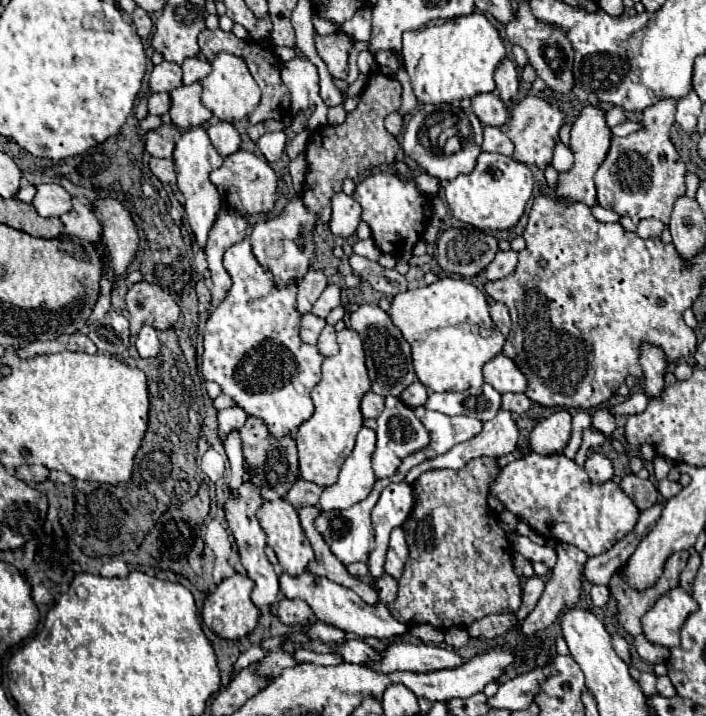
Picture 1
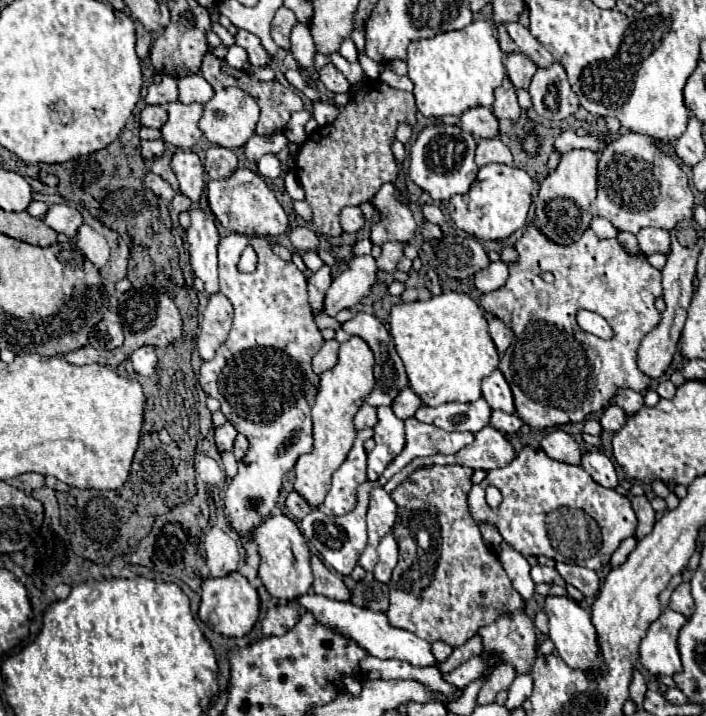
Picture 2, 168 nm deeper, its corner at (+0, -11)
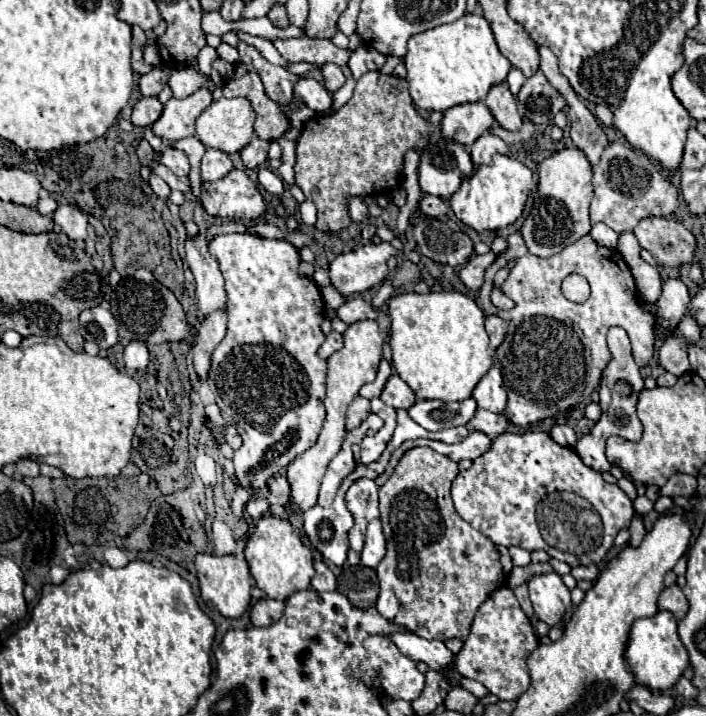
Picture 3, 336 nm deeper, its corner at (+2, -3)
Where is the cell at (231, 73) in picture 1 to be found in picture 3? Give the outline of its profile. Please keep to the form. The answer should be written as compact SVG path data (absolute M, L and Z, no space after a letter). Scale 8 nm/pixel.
M244 97L216 99L196 119L196 135L206 147L236 153L254 135L254 109Z

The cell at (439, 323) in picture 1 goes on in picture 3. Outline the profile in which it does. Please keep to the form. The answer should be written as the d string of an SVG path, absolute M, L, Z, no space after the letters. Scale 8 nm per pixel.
M460 291L440 293L402 293L388 301L388 315L392 319L390 345L392 345L392 367L402 381L414 391L418 399L440 399L440 401L464 401L472 395L476 383L492 367L496 351L488 347L488 333L484 329L482 309Z

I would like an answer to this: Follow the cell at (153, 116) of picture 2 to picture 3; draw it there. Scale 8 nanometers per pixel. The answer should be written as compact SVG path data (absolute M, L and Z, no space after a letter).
M142 97L136 105L134 105L134 113L132 113L132 123L136 127L146 127L152 125L160 115L162 115L162 103L158 101L158 97Z

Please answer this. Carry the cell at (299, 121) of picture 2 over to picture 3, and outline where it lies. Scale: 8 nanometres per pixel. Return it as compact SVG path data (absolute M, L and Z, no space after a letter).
M360 45L360 47L352 53L352 57L350 57L350 61L348 61L348 67L350 67L350 71L352 71L352 77L358 81L364 73L382 69L384 61L386 61L386 57L384 57L382 53L378 53L378 51L372 49L372 47Z

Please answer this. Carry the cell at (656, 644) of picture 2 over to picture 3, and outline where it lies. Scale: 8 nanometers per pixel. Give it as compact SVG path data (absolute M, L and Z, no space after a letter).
M658 611L652 617L636 619L630 629L626 661L634 671L636 683L642 683L652 691L670 689L688 667L688 653L676 631L676 617L670 611Z

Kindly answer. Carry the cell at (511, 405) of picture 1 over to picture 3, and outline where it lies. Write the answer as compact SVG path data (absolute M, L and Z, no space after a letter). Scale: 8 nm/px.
M478 409L476 415L472 417L470 425L476 431L484 431L486 435L492 435L492 439L494 439L494 437L498 437L500 433L504 433L508 429L510 421L504 413L492 413L488 409Z

